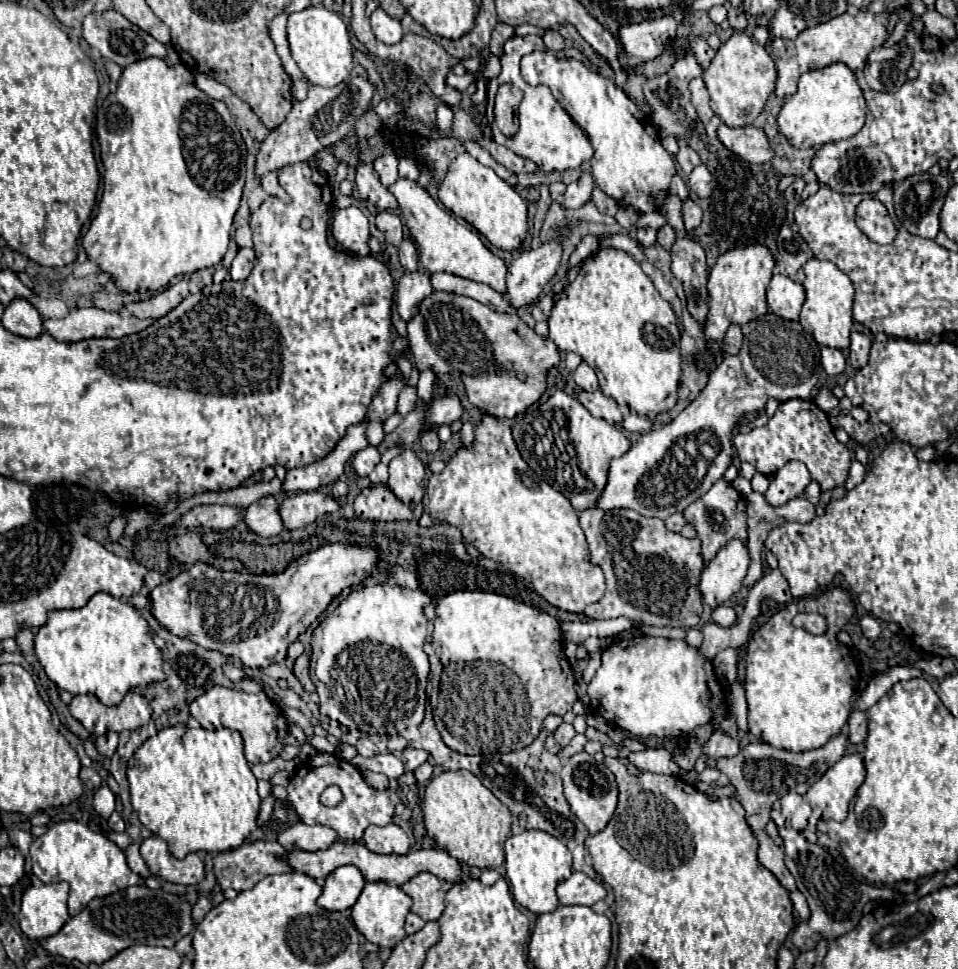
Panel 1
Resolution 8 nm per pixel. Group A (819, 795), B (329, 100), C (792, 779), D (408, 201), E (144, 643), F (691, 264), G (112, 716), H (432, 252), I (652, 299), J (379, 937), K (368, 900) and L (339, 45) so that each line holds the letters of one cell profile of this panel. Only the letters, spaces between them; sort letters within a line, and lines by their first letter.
A
B
C
D H
E
F
G
I
J K
L

